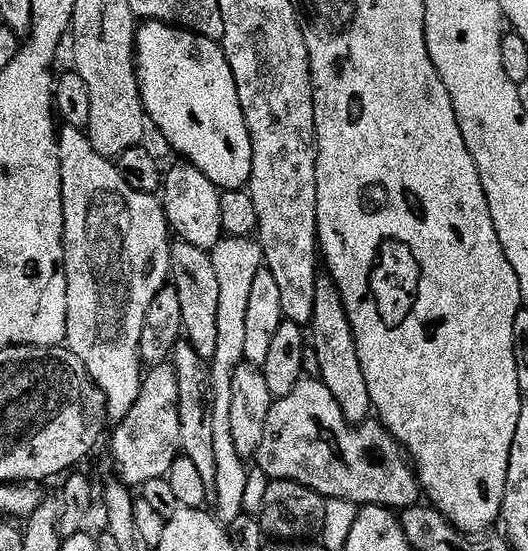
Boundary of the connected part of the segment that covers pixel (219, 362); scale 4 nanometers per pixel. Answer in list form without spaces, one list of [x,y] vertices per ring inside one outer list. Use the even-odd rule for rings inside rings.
[[[226,237],[211,250],[216,278],[219,279],[219,315],[216,352],[211,362],[211,432],[215,438],[215,487],[211,491],[215,516],[219,524],[228,526],[244,514],[243,495],[246,492],[249,469],[246,462],[235,451],[231,439],[230,408],[231,383],[235,370],[245,361],[243,346],[247,331],[247,306],[255,275],[263,267],[265,256],[261,242],[253,237]],[[214,497],[217,498],[214,499]]]

